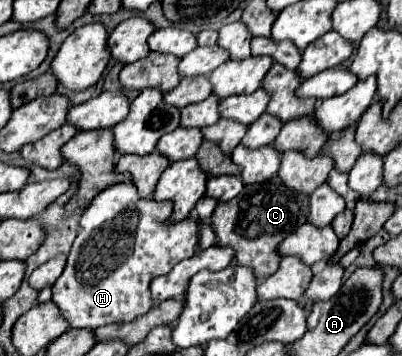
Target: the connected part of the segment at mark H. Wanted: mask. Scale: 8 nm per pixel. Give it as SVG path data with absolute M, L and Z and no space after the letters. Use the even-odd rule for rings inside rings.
M116 183L98 193L90 205L84 209L80 219L80 231L74 239L72 251L68 253L68 263L64 273L54 283L52 301L58 305L62 317L70 327L98 329L110 323L128 323L150 311L154 305L150 283L158 275L166 275L176 263L188 259L198 249L200 239L200 219L186 217L182 221L170 223L172 201L142 199L134 183Z

